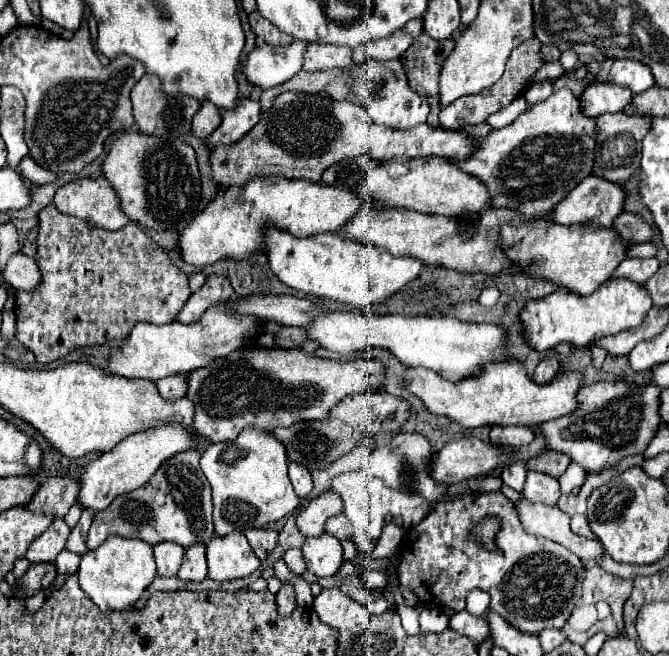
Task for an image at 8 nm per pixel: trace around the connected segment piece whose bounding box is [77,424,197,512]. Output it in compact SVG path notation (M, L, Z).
M163 424L157 428L149 428L149 430L137 432L133 436L127 436L113 450L91 460L81 470L79 494L77 494L79 506L91 508L95 512L107 508L113 502L113 498L117 498L119 494L131 492L131 490L147 484L147 480L153 476L153 472L161 466L163 460L167 460L169 456L175 456L177 452L183 452L185 448L193 448L193 446L197 446L195 438L191 438L189 430L181 428L179 424Z

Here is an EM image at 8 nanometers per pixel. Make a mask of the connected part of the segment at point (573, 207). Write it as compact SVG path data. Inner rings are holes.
M589 176L553 208L551 220L559 224L595 224L609 228L623 212L623 204L625 194L621 186Z

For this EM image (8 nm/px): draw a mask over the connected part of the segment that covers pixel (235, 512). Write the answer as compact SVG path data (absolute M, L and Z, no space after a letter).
M245 428L235 440L209 444L201 454L201 470L211 484L217 536L265 526L281 520L285 514L293 514L301 506L301 500L293 492L293 486L287 478L285 446L271 432Z

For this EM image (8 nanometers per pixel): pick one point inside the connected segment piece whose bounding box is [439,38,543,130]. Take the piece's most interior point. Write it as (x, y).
(473, 109)

